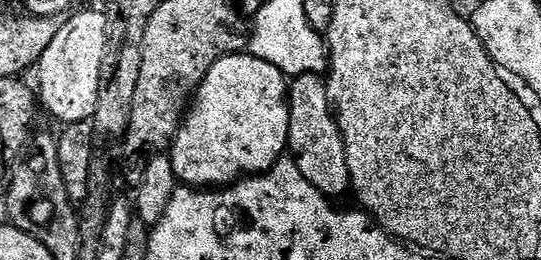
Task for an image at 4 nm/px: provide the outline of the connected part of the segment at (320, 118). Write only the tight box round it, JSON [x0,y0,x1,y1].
[287,72,351,198]

